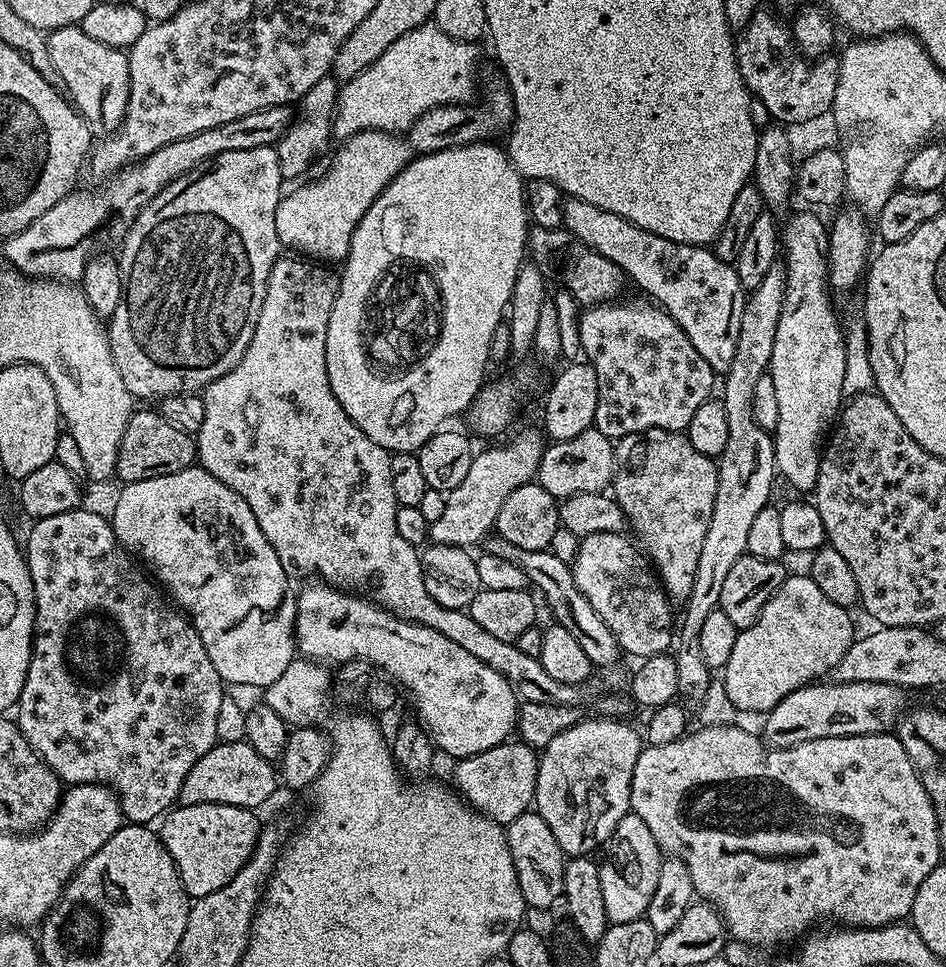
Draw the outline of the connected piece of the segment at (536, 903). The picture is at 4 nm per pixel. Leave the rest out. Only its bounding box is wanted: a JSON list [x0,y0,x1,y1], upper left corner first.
[506,810,566,909]

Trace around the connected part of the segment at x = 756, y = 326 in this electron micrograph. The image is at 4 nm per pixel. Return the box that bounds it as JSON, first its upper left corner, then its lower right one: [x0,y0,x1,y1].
[684,266,786,634]

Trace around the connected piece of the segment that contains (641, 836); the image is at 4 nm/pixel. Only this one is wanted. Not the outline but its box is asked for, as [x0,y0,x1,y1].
[599,814,662,924]

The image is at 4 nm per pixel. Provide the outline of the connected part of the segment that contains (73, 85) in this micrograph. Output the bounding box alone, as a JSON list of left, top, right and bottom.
[46,26,128,130]

